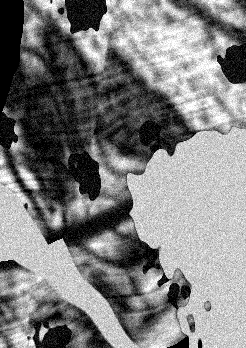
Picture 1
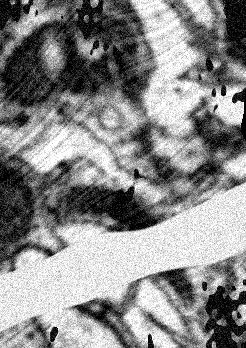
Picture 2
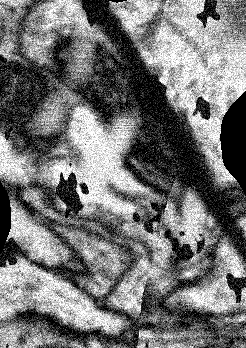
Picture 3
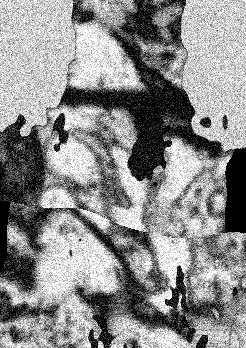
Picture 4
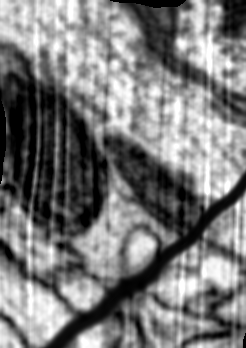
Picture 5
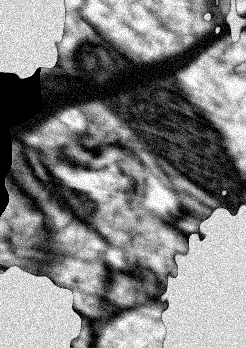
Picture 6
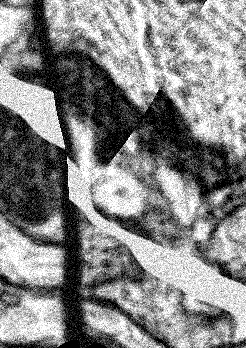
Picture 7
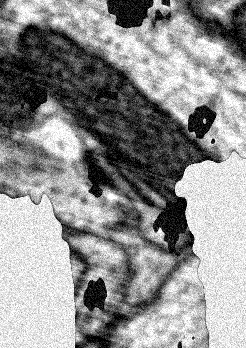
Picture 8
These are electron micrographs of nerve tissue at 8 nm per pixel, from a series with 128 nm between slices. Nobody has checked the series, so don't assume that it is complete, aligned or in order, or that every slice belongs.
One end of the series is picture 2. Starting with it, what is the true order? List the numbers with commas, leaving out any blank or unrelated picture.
2, 4, 7, 3, 8, 6, 1, 5

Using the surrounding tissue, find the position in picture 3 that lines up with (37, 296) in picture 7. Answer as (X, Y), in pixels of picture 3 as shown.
(42, 286)

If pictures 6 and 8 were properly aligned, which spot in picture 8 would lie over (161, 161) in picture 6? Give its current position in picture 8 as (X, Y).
(143, 184)

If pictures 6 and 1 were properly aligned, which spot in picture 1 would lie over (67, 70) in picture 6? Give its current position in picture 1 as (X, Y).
(29, 41)

